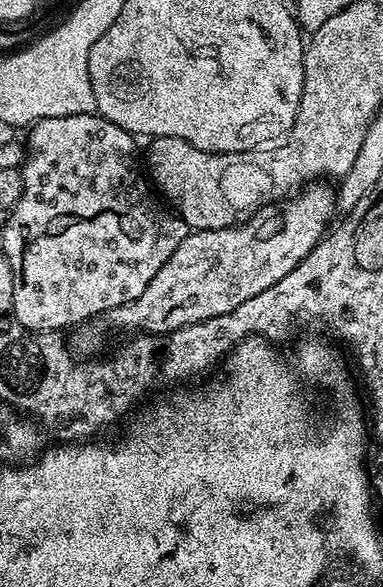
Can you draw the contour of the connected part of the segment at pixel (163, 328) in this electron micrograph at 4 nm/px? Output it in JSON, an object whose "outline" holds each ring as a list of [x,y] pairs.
{"outline":[[[324,182],[309,183],[279,203],[265,203],[243,222],[237,222],[230,228],[189,231],[188,236],[178,242],[178,250],[166,258],[162,270],[150,278],[150,286],[146,286],[146,290],[142,290],[134,302],[114,306],[114,310],[105,312],[103,323],[108,323],[112,328],[125,328],[128,334],[163,336],[206,318],[218,318],[218,314],[230,314],[234,306],[242,306],[242,302],[254,298],[254,294],[270,290],[270,286],[274,286],[274,282],[282,282],[282,278],[286,278],[286,274],[290,274],[290,270],[294,270],[294,266],[298,266],[298,262],[302,262],[302,258],[306,258],[306,254],[310,254],[310,250],[314,250],[316,243],[329,231],[333,223],[332,215],[337,215],[338,205],[335,191],[326,185]]]}

